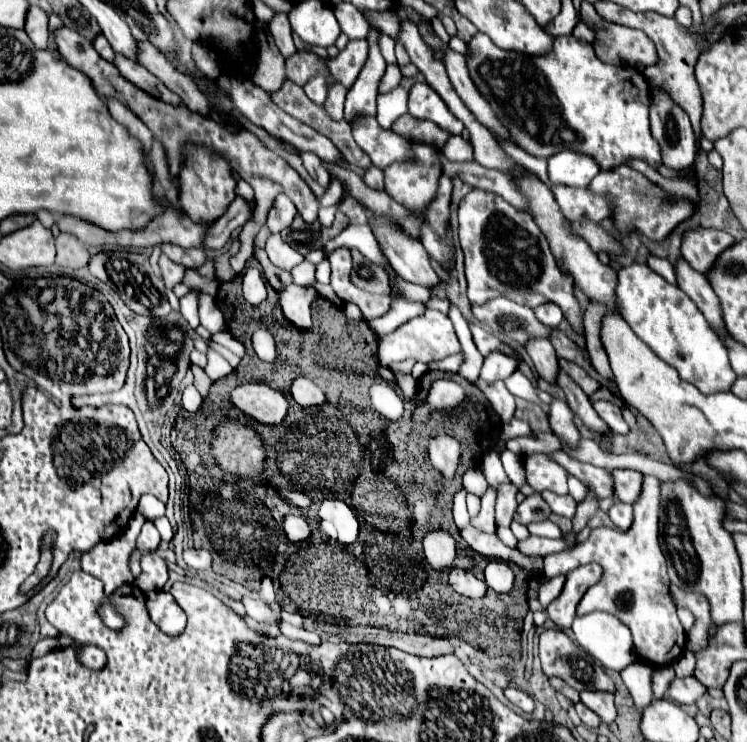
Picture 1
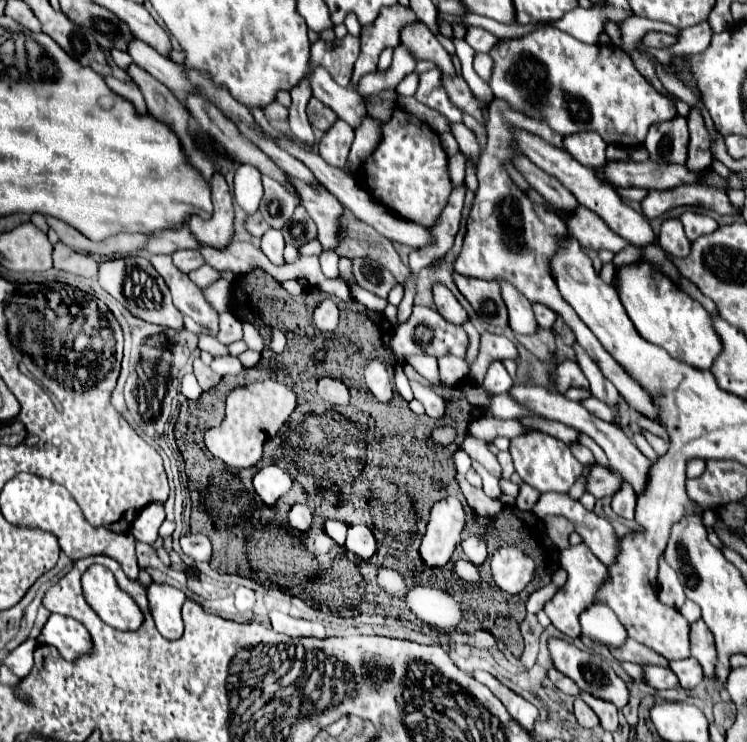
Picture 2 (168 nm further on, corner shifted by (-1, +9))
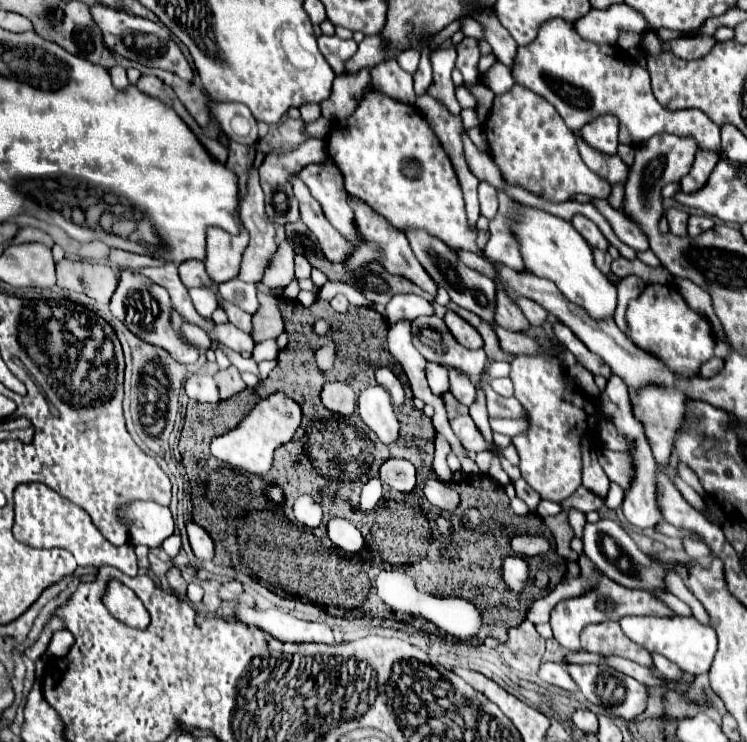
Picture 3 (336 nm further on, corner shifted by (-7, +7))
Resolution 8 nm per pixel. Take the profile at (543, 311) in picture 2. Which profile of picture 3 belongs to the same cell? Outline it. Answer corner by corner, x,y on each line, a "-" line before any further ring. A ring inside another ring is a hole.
516,297
516,305
520,307
520,311
524,313
524,317
530,321
530,325
542,325
544,321
546,321
546,311
538,305
538,303
534,303
534,301
530,301
530,299
524,299
524,297

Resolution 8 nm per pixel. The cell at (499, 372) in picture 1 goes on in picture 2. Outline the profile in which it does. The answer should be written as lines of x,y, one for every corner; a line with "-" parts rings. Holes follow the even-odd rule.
492,361
490,367
488,367
488,371
486,371
486,377
484,377
484,381
482,381
482,387
484,387
490,395
494,395
494,393
504,393
504,391
508,391
512,385
514,385
514,383
512,383
512,377
508,375
504,363
502,363
502,361

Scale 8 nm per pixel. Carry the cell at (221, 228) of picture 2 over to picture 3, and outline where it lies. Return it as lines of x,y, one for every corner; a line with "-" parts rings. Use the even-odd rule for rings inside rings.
240,225
240,235
226,235
218,227
208,231
208,245
206,245
206,271
214,283
232,281
240,271
240,259
244,247
248,245
248,235
244,235
244,227

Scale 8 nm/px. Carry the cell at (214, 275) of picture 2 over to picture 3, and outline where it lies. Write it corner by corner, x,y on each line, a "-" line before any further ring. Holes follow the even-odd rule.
252,165
248,171
248,193
240,205
242,223
250,235
250,243
244,251
240,279
246,283
258,283
264,275
264,269
270,265
272,255
276,253
278,245
274,241
276,231
272,221
264,211
264,193
258,183
258,169

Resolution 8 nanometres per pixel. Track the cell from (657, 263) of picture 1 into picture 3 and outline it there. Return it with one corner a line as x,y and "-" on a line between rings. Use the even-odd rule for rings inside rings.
594,199
594,207
598,211
602,211
602,215
610,221
614,233
634,251
646,251
648,249
648,239
644,239
644,233
636,227
636,223
632,223
632,219
628,219
622,211
616,211
608,205
606,199

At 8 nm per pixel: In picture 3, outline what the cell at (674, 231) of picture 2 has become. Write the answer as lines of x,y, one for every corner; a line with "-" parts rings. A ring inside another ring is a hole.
668,207
666,211
666,219
670,225
670,231
674,235
686,235
686,221
688,221
688,213
684,209
678,207

